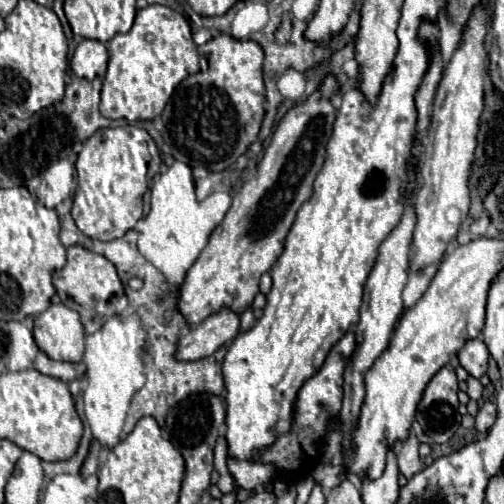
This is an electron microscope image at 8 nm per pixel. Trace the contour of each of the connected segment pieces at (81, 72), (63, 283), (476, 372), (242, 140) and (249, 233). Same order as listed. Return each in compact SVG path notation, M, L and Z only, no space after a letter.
M83 40L71 58L71 68L77 76L93 80L107 72L107 48L99 40Z
M79 244L67 248L67 264L63 270L53 274L53 286L61 302L79 312L87 334L97 332L111 316L117 314L117 304L123 296L123 284L115 266L105 256L95 254Z
M469 340L459 352L457 358L461 366L475 378L481 378L487 372L487 362L489 362L489 352L487 346L481 340Z
M217 34L199 48L207 52L209 82L193 88L177 86L163 110L163 140L175 160L189 166L205 166L209 172L223 172L245 154L257 140L265 110L263 50L253 40L235 40L229 34Z
M329 76L325 78L321 90L291 108L277 126L255 176L233 196L223 224L213 230L207 246L187 270L185 280L179 286L177 308L189 326L203 322L221 308L229 308L235 314L243 314L251 308L253 298L259 292L261 274L269 272L279 260L283 240L295 222L297 210L311 196L315 174L319 174L323 166L325 146L331 138L331 126L335 122L335 108L331 104L335 94L337 80Z

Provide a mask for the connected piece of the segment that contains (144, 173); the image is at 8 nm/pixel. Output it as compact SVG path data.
M127 124L99 130L83 142L83 150L77 158L79 188L71 210L83 234L97 240L115 240L135 228L137 220L143 216L143 194L149 186L147 166L151 162L151 140L153 138L143 128Z

